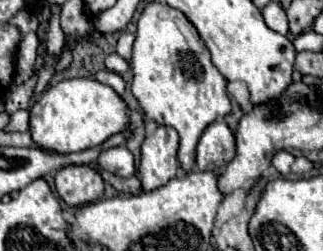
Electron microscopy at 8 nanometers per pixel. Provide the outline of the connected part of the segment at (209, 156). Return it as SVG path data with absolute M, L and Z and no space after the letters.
M223 121L211 123L195 149L195 167L199 171L223 169L235 157L235 137Z

